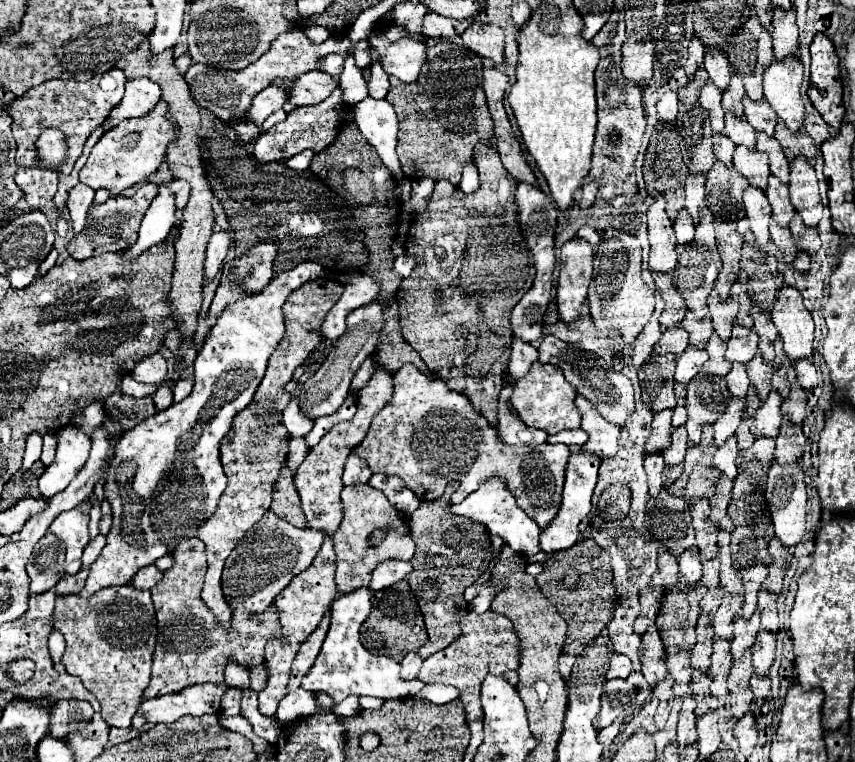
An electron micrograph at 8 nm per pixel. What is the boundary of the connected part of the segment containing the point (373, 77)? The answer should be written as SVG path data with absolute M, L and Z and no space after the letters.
M374 62L370 66L370 80L368 80L368 90L372 98L386 98L388 90L390 90L390 82L388 82L388 74L384 72L384 68L380 66L380 62Z

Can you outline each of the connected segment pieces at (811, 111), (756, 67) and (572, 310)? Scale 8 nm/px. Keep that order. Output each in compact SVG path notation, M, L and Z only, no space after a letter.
M808 96L804 98L804 106L806 106L804 130L814 138L814 142L816 142L818 146L820 146L820 144L824 144L830 136L838 134L836 130L832 130L832 126L828 126L828 124L820 118L820 114L816 112L816 108L812 106L812 102L810 102L810 98L808 98Z
M752 14L752 18L748 18L748 22L744 22L744 26L740 26L732 38L728 38L724 52L732 62L732 70L744 80L746 94L752 100L760 100L764 66L768 66L768 62L774 62L774 50L772 36L768 30L764 30L756 14Z
M572 238L560 250L560 276L558 276L558 314L564 324L574 324L578 308L586 302L588 286L592 280L594 248L582 240Z

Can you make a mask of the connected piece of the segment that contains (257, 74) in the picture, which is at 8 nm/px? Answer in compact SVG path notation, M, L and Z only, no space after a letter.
M298 28L286 32L286 34L280 34L270 50L260 58L256 60L254 64L246 66L244 70L224 70L224 68L214 68L214 66L206 66L206 64L192 64L190 66L190 74L186 74L186 82L190 86L190 92L194 96L194 100L210 110L218 120L226 122L238 136L242 142L250 144L254 142L262 130L252 124L252 122L246 122L246 114L248 114L248 108L252 104L252 98L262 92L266 86L270 86L276 78L296 78L296 72L310 72L314 70L314 66L328 54L340 54L342 58L346 58L348 54L354 54L354 62L358 68L366 68L370 62L368 62L368 40L360 40L356 42L354 46L350 44L348 36L340 36L340 38L334 38L330 36L326 42L322 44L314 44L306 38L306 34Z

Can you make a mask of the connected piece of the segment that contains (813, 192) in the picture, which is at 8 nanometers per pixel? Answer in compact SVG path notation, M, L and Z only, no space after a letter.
M798 156L790 162L790 200L808 226L816 226L822 218L824 206L818 194L818 180L808 158Z

